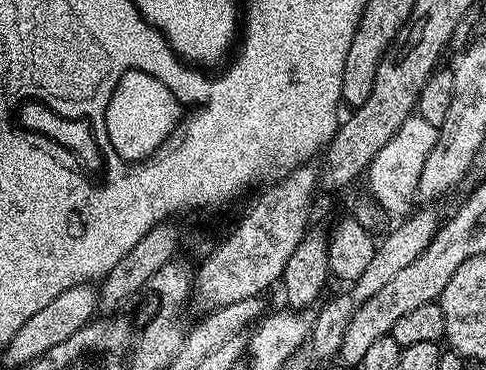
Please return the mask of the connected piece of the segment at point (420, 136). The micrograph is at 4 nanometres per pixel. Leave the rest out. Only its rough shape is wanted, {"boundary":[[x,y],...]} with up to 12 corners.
{"boundary":[[411,114],[368,169],[387,217],[415,211],[438,128]]}

